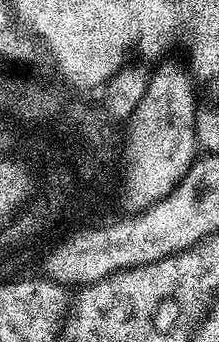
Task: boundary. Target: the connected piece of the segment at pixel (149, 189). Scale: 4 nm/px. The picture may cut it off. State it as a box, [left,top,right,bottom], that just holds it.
[124,62,200,203]

